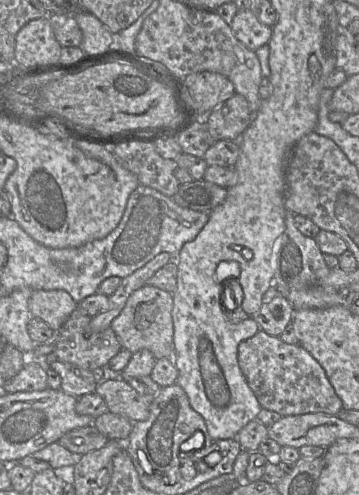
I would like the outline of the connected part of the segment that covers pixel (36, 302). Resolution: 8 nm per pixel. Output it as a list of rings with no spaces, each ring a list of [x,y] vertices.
[[[35,290],[28,300],[34,317],[42,319],[54,331],[67,321],[78,303],[65,290]]]

